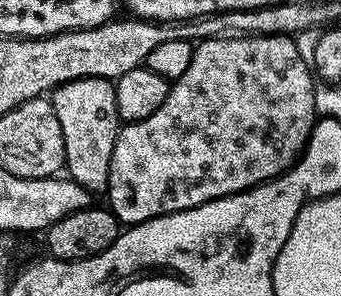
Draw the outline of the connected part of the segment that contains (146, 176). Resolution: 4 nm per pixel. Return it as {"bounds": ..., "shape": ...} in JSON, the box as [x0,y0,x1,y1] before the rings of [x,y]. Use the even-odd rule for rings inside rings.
{"bounds":[108,35,316,226],"shape":[[[223,35],[221,37],[208,37],[193,46],[190,61],[185,71],[173,82],[160,107],[148,119],[143,121],[131,121],[123,124],[118,130],[116,147],[112,151],[110,174],[108,175],[108,194],[110,202],[108,208],[123,226],[139,225],[153,217],[179,213],[192,207],[200,207],[209,201],[215,201],[217,197],[231,197],[234,193],[243,193],[246,189],[253,189],[255,185],[261,185],[263,181],[270,181],[273,177],[279,177],[299,160],[300,154],[310,139],[310,128],[316,120],[314,108],[315,78],[312,76],[311,66],[304,58],[304,53],[298,50],[298,45],[290,35]]]}

